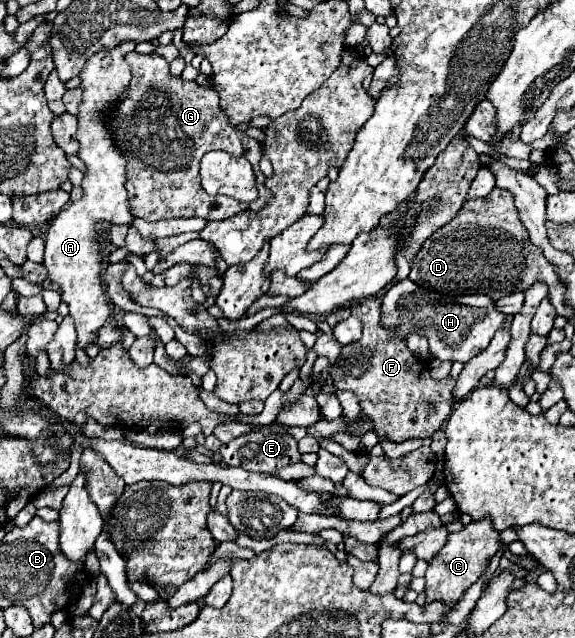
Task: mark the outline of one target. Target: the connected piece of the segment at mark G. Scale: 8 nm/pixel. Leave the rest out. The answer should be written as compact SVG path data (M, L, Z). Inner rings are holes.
M129 53L127 63L131 65L133 79L127 91L127 99L121 101L121 105L113 113L111 129L115 131L115 139L123 155L127 157L127 181L125 188L129 197L129 205L133 209L135 217L147 219L147 221L161 221L161 219L175 219L175 217L203 217L207 221L223 221L239 211L253 209L259 211L265 205L271 203L271 191L265 187L265 175L259 169L259 159L263 155L261 143L251 139L245 131L237 129L235 125L225 119L225 113L221 113L217 93L209 87L201 87L195 81L185 81L181 77L173 77L169 73L169 65L161 55L139 55L139 53ZM221 149L231 155L241 155L247 157L253 165L255 171L256 187L259 189L259 197L253 203L235 201L226 195L207 195L203 193L203 187L199 183L199 163L201 157L207 151Z

